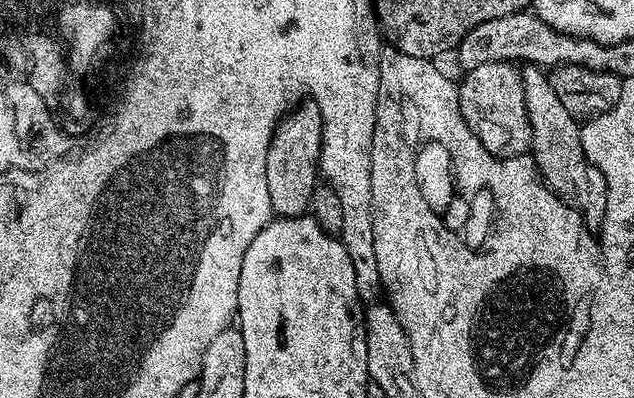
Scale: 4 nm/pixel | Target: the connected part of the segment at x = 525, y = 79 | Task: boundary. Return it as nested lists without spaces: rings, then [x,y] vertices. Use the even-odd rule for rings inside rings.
[[[525,64],[520,74],[529,115],[529,129],[533,135],[531,155],[540,179],[545,181],[545,185],[557,195],[558,200],[581,215],[582,222],[590,230],[600,229],[607,214],[607,182],[597,167],[585,157],[578,117],[571,115],[567,106],[559,102],[559,94],[551,90],[548,75],[538,65]]]

